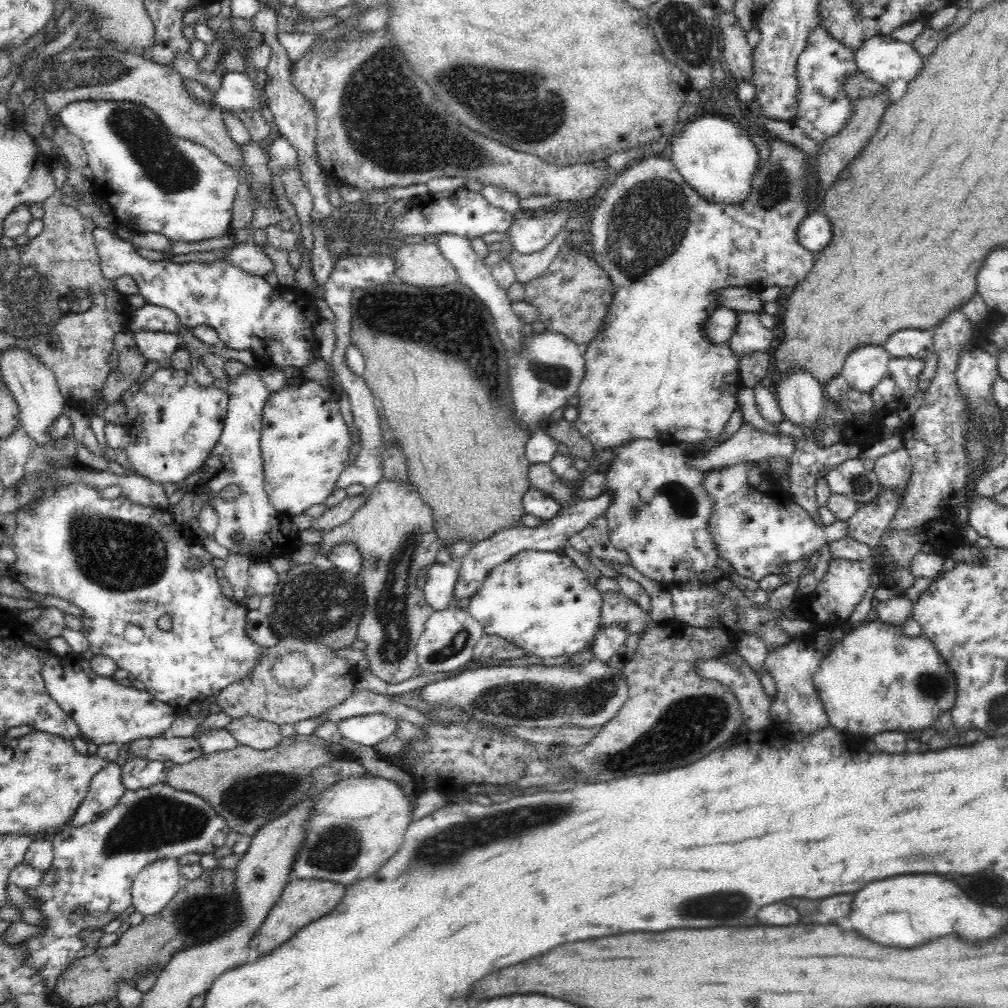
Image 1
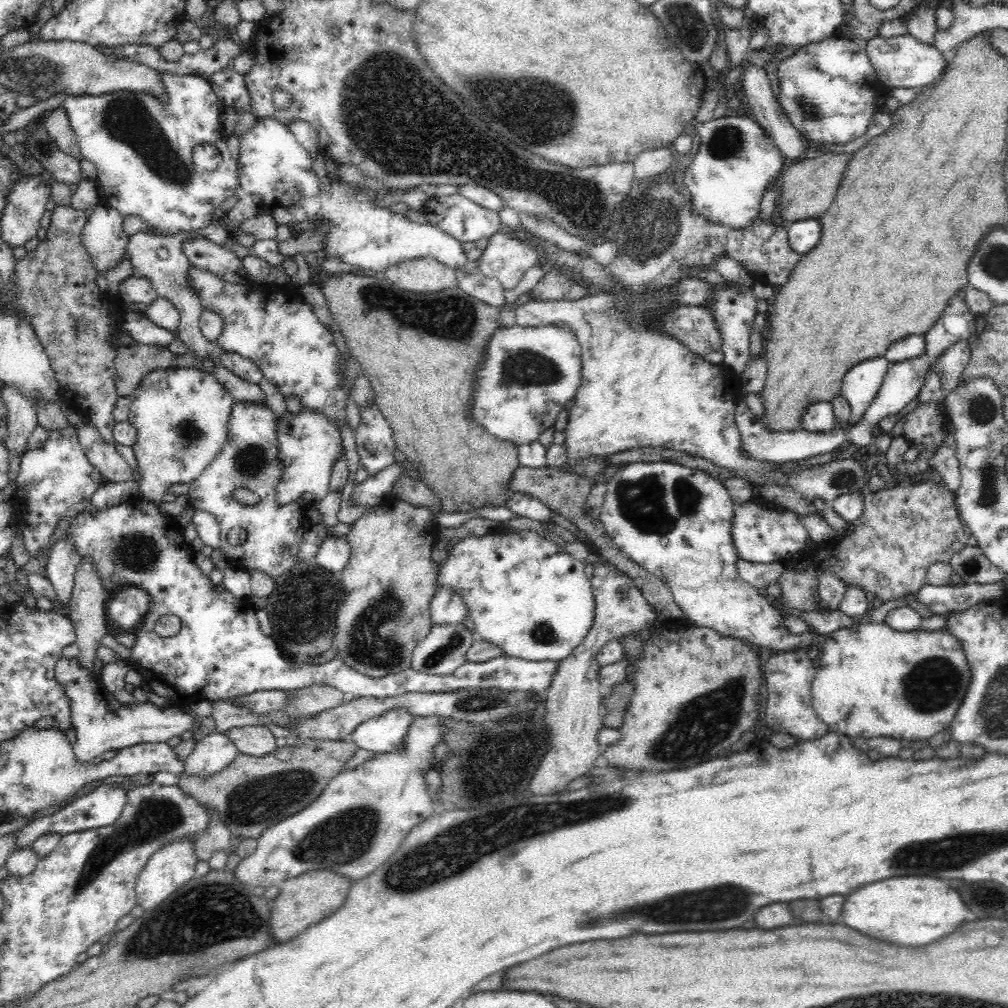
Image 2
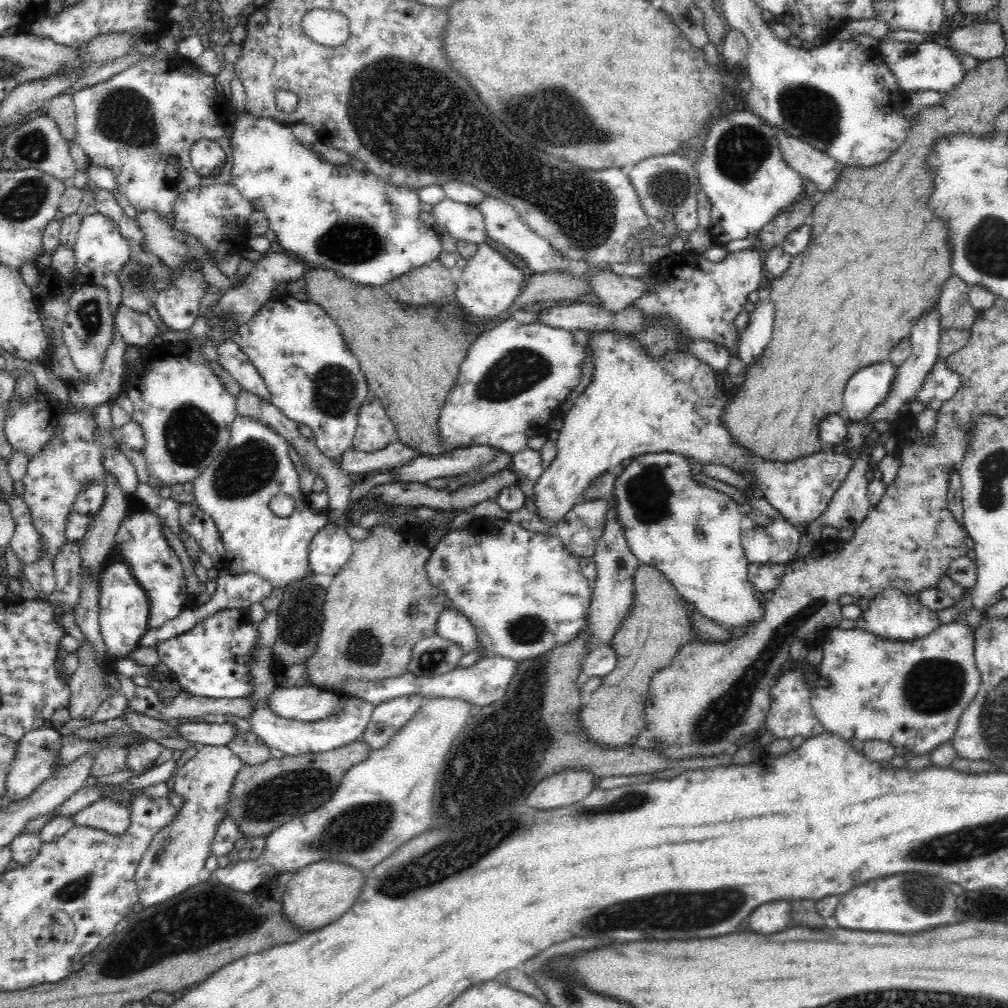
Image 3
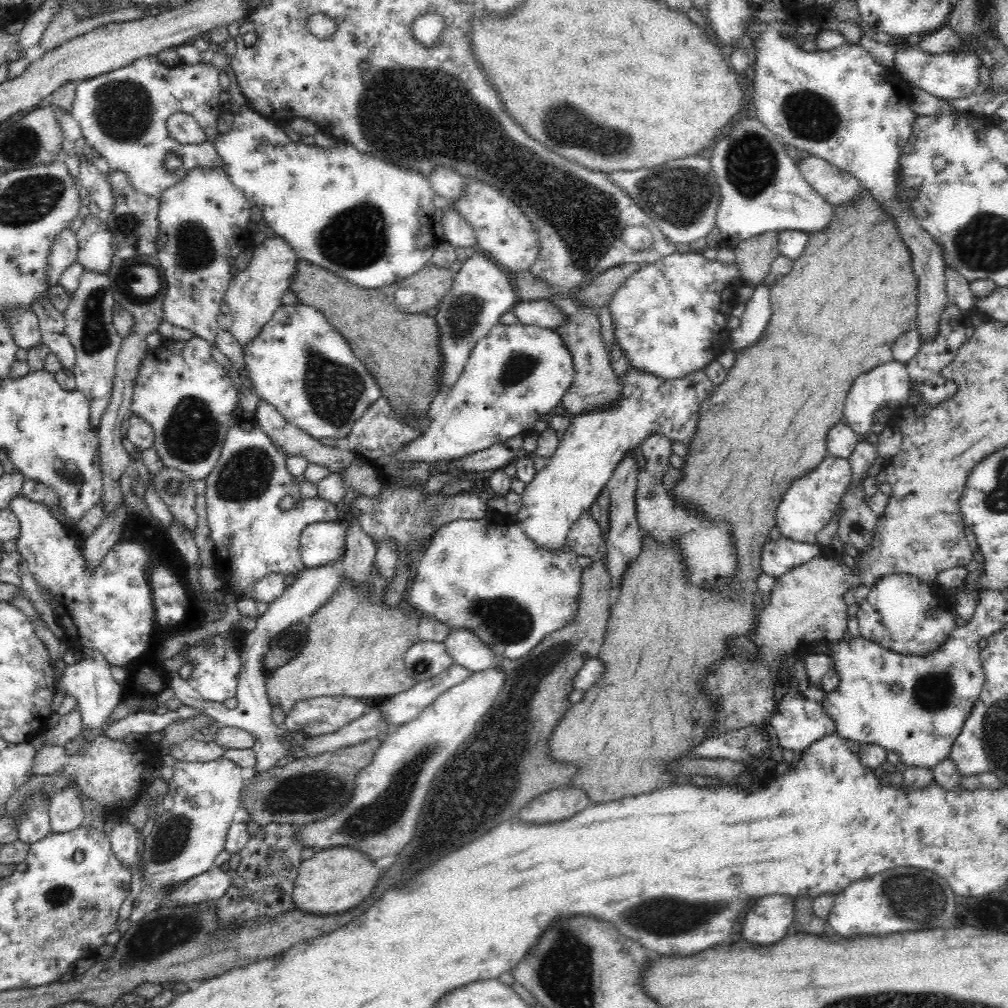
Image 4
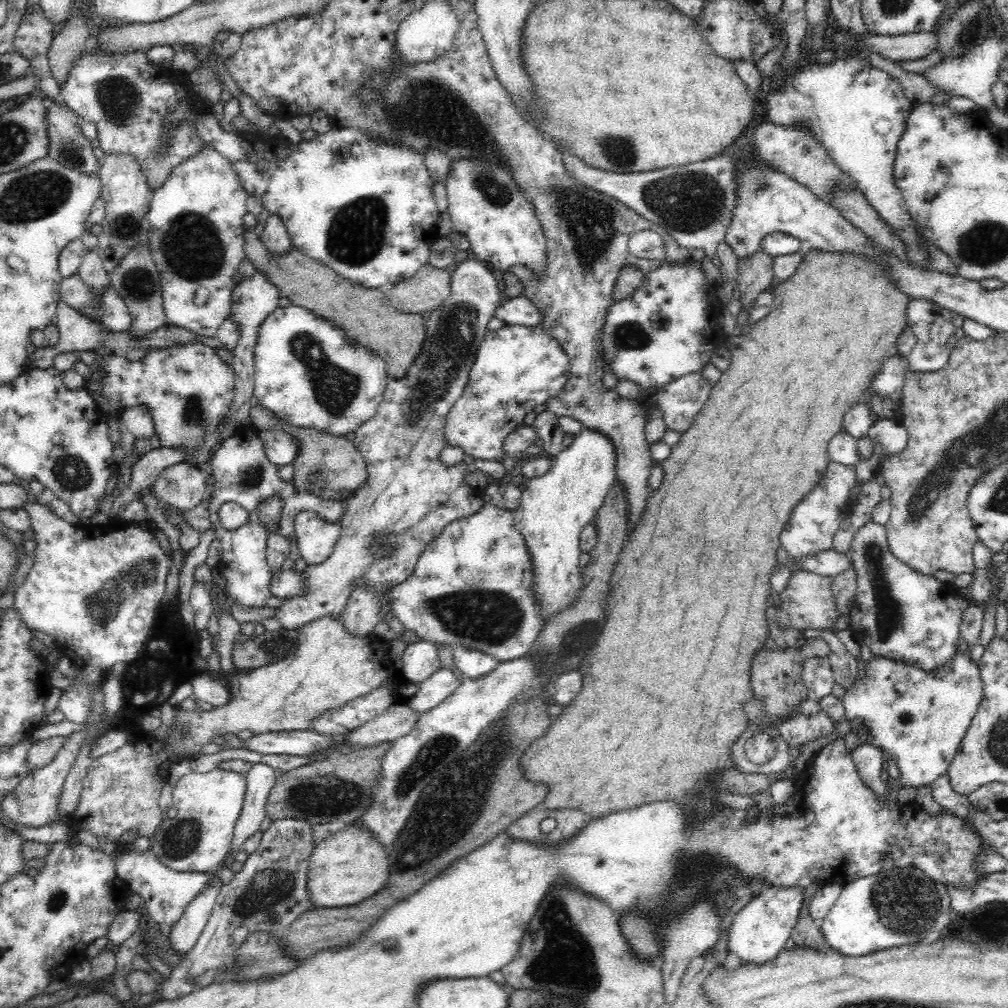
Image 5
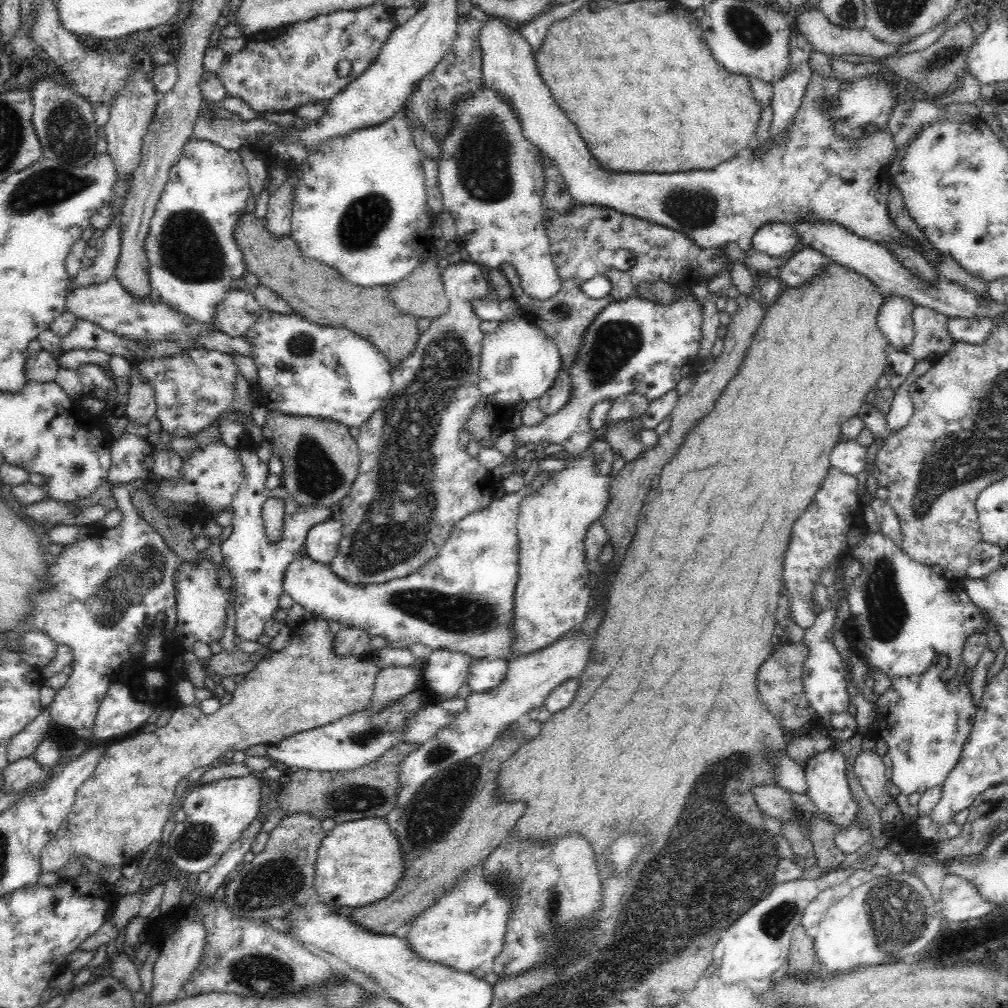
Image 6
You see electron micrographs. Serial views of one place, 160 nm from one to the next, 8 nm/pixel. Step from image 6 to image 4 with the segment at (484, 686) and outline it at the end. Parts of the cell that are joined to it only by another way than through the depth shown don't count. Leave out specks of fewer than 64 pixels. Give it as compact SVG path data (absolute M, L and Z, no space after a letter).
M466 629L449 630L443 644L453 662L464 667L469 673L482 672L497 662L492 650Z

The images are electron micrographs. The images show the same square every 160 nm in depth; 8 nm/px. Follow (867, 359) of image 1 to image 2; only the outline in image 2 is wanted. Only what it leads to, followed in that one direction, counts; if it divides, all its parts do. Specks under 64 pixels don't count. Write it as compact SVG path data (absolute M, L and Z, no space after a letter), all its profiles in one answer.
M876 357L853 366L843 379L841 394L850 405L849 425L853 425L870 406L886 376L891 362L886 357Z

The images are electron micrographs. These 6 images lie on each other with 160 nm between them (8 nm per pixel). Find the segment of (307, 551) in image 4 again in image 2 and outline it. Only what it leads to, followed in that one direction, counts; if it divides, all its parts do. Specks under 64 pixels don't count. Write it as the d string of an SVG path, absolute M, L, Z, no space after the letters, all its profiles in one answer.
M329 534L315 554L313 561L326 571L337 576L348 564L351 555L351 546L344 535Z

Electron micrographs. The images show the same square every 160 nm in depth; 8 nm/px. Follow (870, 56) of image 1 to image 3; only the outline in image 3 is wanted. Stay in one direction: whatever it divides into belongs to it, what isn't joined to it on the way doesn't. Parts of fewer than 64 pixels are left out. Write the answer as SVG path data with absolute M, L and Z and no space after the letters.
M887 39L876 47L884 64L897 78L900 88L908 93L917 90L935 90L943 95L955 89L964 78L967 70L962 61L941 41L891 42Z

